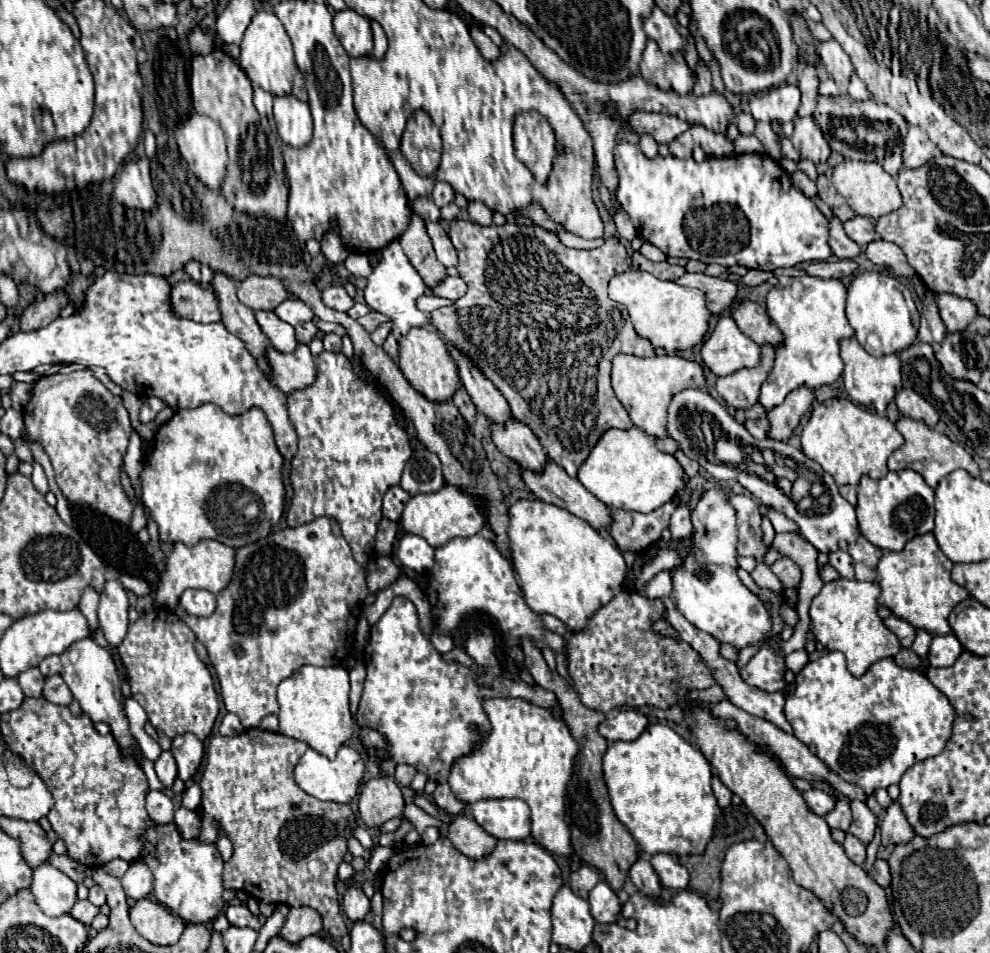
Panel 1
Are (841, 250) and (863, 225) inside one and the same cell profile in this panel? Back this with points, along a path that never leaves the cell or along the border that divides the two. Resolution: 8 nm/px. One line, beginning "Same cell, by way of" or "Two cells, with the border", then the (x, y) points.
Two cells, with the border (843, 222), (844, 231), (846, 232), (846, 235), (848, 235), (850, 239), (853, 239), (856, 243), (858, 243), (858, 245), (861, 245), (863, 247)

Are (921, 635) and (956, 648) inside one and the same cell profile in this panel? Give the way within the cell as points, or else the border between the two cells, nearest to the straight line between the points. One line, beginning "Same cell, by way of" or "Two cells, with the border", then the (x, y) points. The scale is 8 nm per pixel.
Two cells, with the border (928, 656), (933, 636)

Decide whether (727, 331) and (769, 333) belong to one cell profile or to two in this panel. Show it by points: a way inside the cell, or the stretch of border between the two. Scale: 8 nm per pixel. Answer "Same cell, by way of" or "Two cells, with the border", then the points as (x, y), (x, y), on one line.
Two cells, with the border (730, 315), (736, 322), (738, 329), (761, 348)

